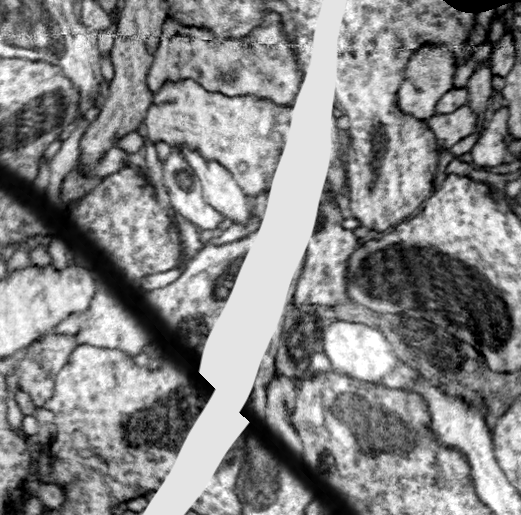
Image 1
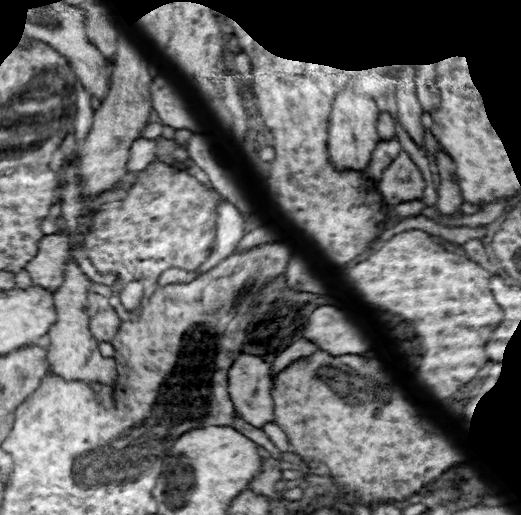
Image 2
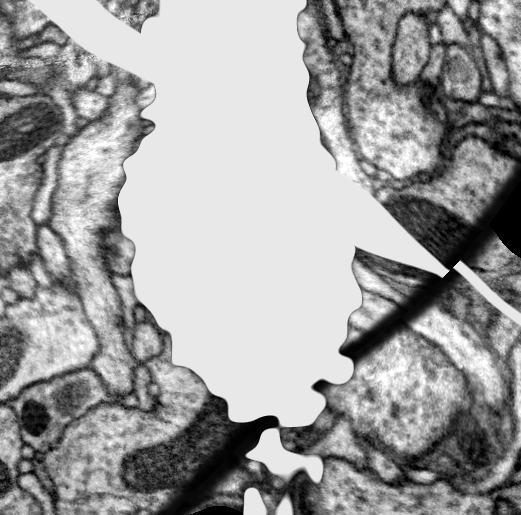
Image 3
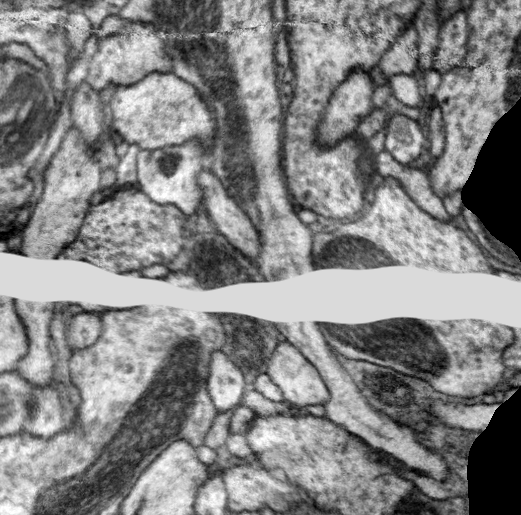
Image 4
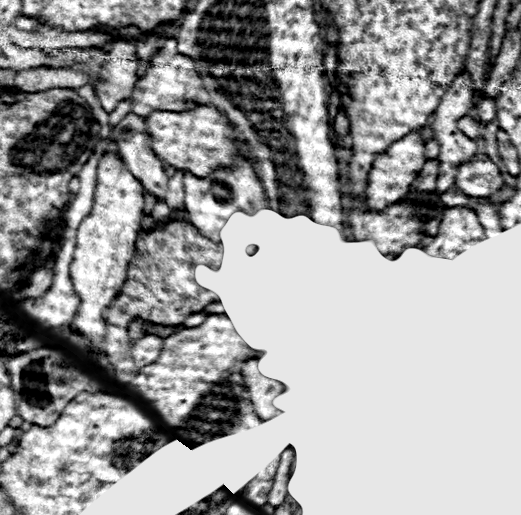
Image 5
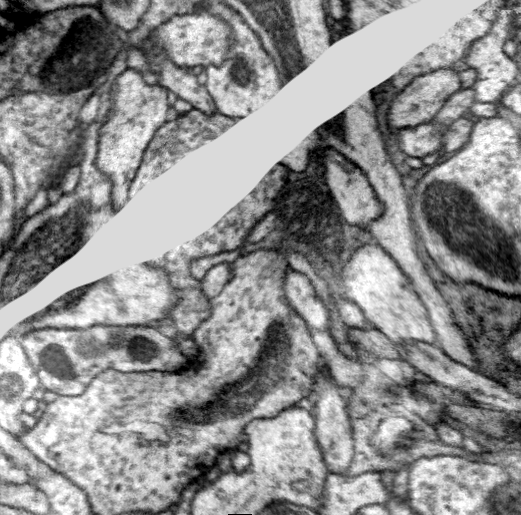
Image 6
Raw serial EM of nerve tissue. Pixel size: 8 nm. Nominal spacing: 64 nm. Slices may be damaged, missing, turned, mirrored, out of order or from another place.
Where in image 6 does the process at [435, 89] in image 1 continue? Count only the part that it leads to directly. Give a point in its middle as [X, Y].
[416, 105]

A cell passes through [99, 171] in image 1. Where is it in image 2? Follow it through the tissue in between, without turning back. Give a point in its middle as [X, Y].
[143, 149]

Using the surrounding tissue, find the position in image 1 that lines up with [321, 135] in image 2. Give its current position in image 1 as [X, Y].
[385, 100]

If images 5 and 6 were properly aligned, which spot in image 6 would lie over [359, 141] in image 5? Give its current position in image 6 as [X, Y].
[358, 22]

